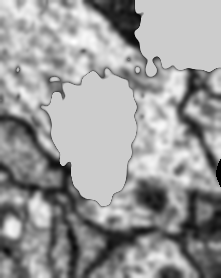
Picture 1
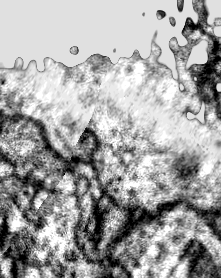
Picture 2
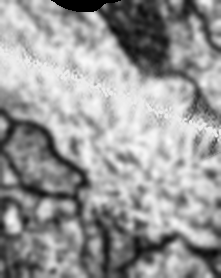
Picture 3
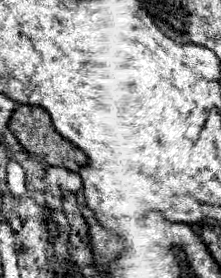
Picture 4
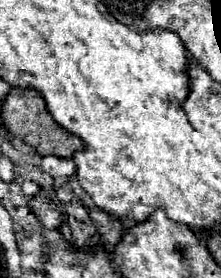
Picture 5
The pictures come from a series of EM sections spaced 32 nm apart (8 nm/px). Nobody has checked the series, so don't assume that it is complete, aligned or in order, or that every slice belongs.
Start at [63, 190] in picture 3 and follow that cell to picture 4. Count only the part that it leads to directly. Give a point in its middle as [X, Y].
[33, 125]

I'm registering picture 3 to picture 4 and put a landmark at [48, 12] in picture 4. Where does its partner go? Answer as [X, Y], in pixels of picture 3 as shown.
[33, 24]

